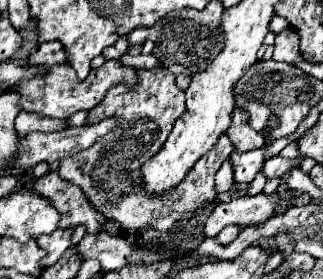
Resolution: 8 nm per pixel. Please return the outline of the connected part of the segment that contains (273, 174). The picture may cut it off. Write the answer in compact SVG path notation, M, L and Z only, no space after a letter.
M275 156L275 158L269 158L265 162L263 172L265 172L267 178L281 178L291 166L299 166L301 160L303 160L301 156L297 156L297 158L281 158L281 156Z

